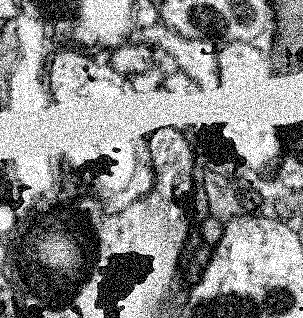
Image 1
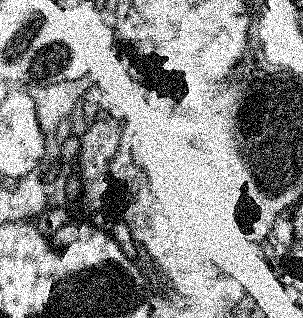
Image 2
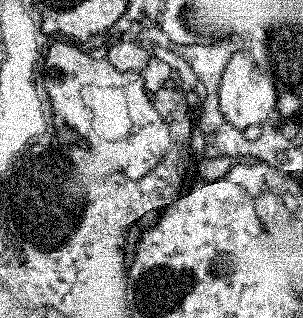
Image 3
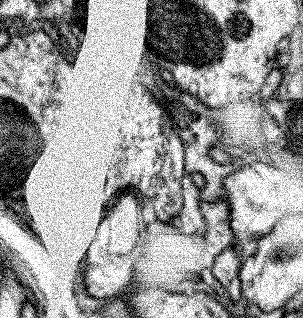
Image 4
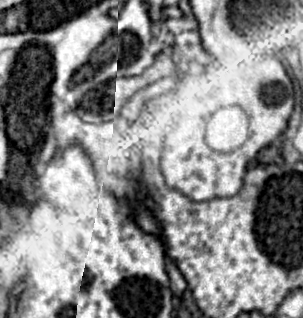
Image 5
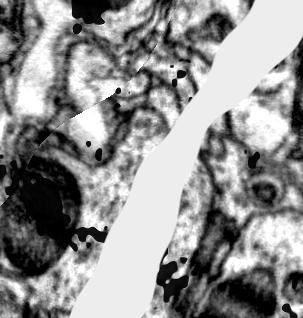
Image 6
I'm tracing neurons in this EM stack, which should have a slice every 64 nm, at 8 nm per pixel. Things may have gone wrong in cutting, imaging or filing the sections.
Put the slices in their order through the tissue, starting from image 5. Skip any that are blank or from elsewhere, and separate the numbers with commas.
5, 3, 2, 1, 6, 4

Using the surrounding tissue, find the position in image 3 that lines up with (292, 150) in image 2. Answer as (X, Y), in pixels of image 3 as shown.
(41, 224)

